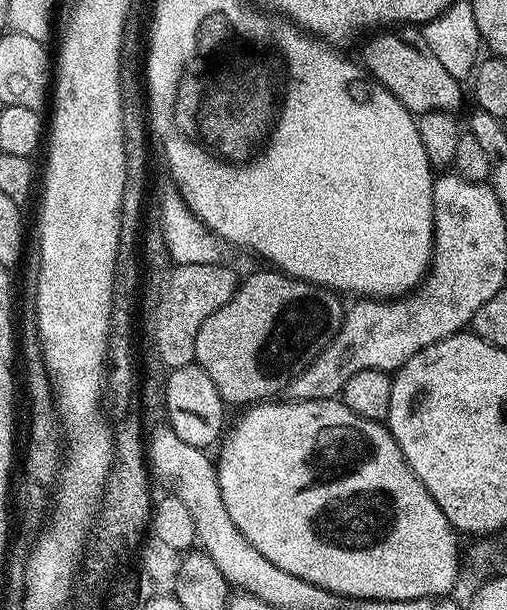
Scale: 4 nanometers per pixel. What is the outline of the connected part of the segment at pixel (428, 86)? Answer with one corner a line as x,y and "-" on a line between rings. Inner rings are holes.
376,32
369,38
372,39
364,46
367,73
382,83
413,115
435,110
459,111
459,106
464,102
461,83
446,72
442,60
438,60
438,56
434,56
423,41
411,42
408,38
399,38
396,32

